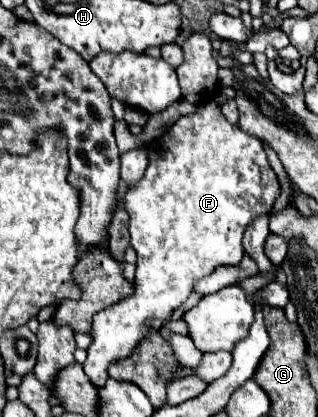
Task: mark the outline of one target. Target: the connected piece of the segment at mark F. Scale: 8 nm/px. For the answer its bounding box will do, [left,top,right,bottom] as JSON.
[84,102,280,388]

